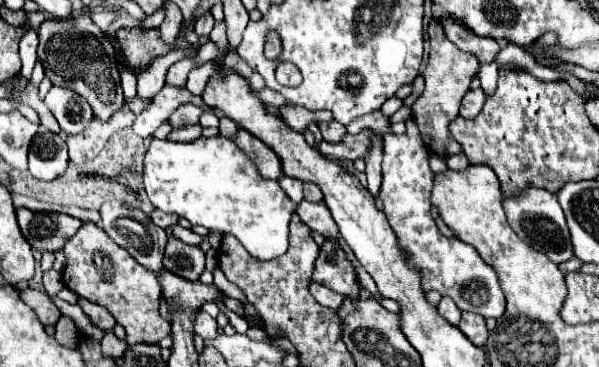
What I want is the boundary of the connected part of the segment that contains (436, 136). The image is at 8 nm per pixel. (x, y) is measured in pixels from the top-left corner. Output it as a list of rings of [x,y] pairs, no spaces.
[[[438,19],[430,21],[428,27],[430,33],[430,61],[426,65],[426,69],[422,71],[422,77],[426,79],[426,89],[424,93],[416,99],[416,103],[412,105],[412,115],[416,117],[416,125],[420,129],[420,135],[426,143],[426,147],[442,157],[450,157],[454,153],[460,153],[460,143],[452,137],[452,133],[448,133],[448,125],[450,121],[454,121],[458,117],[458,109],[462,103],[462,97],[466,95],[466,91],[470,89],[470,81],[472,77],[478,73],[478,59],[472,53],[464,53],[460,51],[444,33],[442,25]]]

